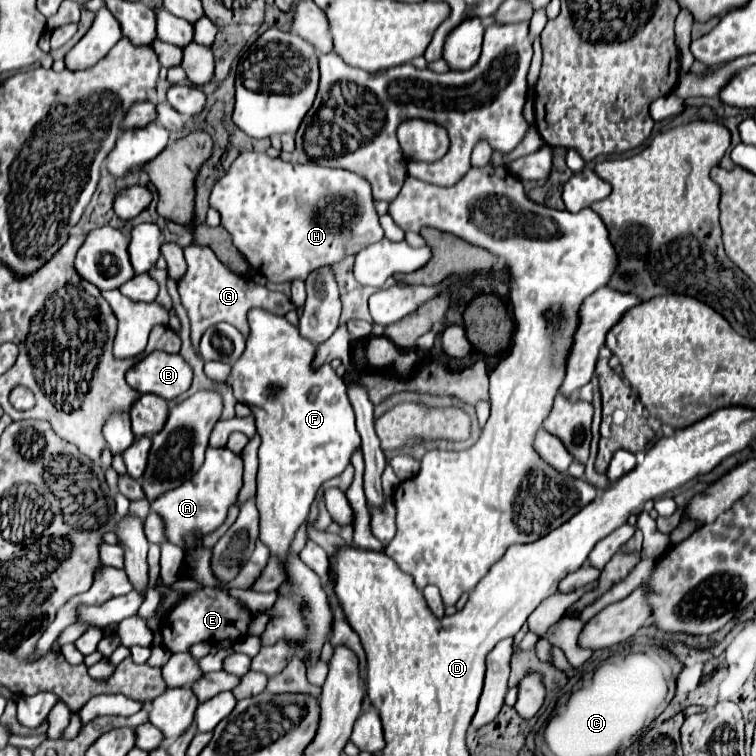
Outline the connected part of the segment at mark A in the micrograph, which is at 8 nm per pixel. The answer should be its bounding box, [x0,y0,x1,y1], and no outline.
[151,446,243,546]

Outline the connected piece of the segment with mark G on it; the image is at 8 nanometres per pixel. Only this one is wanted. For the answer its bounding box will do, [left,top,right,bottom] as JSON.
[177,244,295,346]

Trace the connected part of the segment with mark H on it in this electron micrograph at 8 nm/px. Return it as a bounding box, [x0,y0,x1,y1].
[209,152,383,282]

